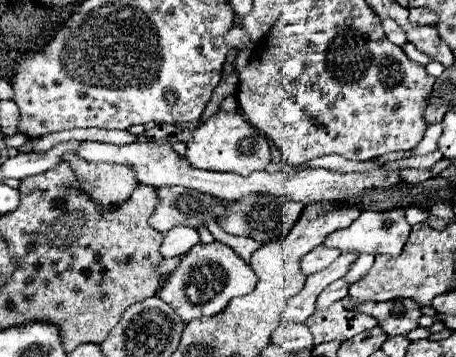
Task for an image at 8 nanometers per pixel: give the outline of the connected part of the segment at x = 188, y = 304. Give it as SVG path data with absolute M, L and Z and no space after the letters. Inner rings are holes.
M214 240L212 244L196 244L192 250L188 250L180 258L176 270L156 292L156 296L162 298L166 304L170 304L184 322L190 322L194 318L214 316L222 312L232 298L250 294L256 288L256 284L258 284L256 272L242 258L238 258L230 246ZM192 292L196 292L198 296L196 302L190 298Z

